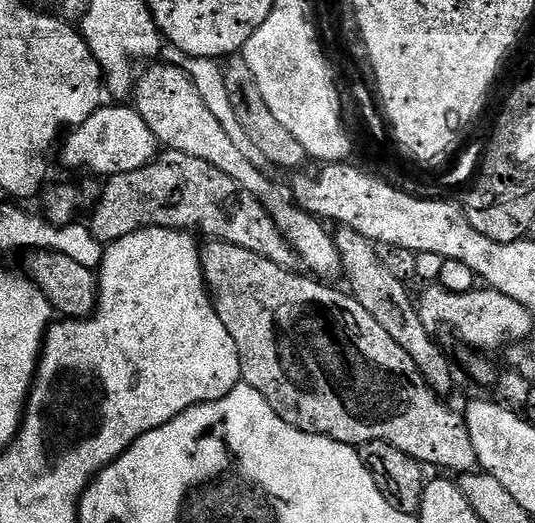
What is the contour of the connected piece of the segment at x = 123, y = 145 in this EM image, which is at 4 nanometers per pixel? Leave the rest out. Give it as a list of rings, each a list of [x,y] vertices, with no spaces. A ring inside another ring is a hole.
[[[104,105],[98,107],[93,113],[93,117],[89,117],[89,121],[85,121],[77,128],[68,130],[63,143],[63,163],[67,167],[84,167],[87,171],[92,171],[95,175],[103,175],[102,177],[110,177],[120,175],[121,173],[133,173],[133,169],[141,169],[145,165],[155,162],[156,155],[160,154],[161,144],[153,137],[153,133],[149,129],[149,125],[145,125],[145,121],[139,116],[134,106],[131,105]]]

